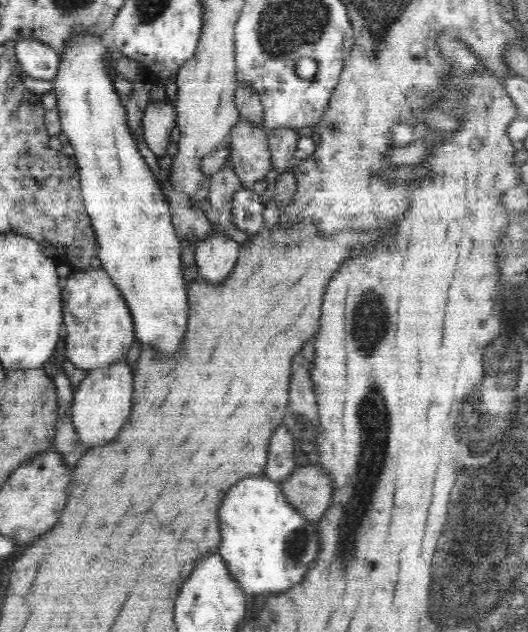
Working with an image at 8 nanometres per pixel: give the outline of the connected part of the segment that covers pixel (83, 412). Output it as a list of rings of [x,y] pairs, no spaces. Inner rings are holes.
[[[118,361],[105,369],[89,370],[81,385],[75,385],[72,422],[83,447],[93,447],[95,443],[103,443],[119,435],[119,427],[127,423],[127,415],[131,413],[133,385],[133,373],[129,365]]]

